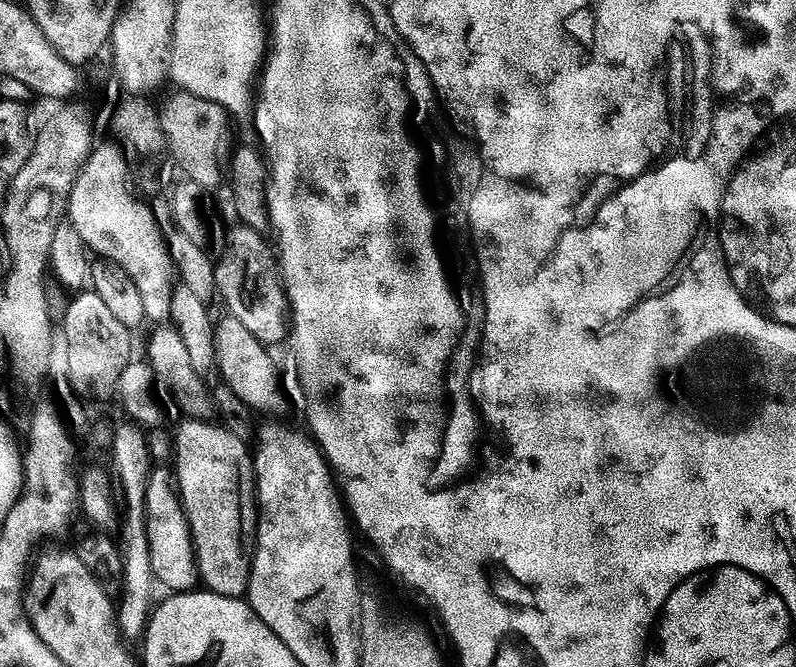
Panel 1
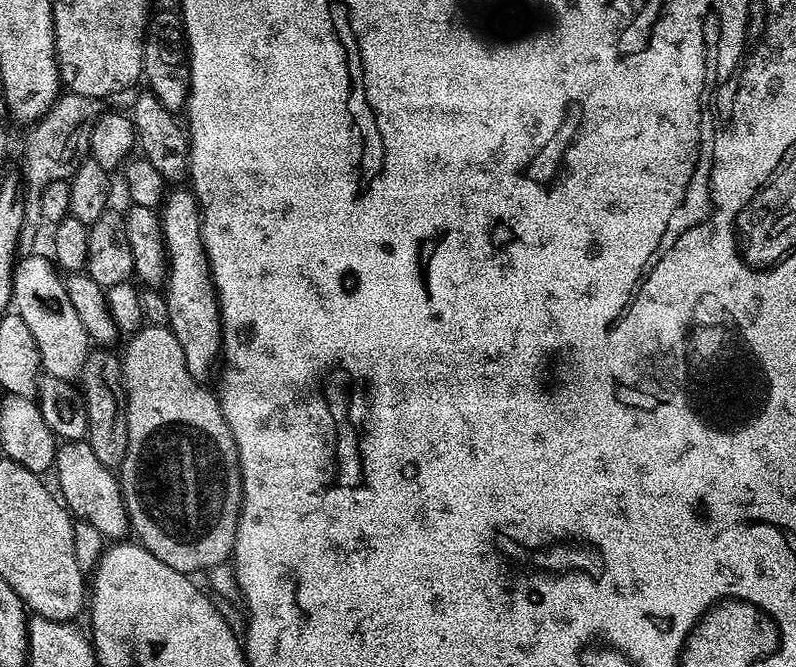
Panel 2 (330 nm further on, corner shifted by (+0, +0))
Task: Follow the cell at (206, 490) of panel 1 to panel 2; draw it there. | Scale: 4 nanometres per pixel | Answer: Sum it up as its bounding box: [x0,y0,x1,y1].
[118,326,240,574]

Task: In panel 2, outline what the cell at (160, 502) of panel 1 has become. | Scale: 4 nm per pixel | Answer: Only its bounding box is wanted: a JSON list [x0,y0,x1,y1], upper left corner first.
[55,439,130,542]

